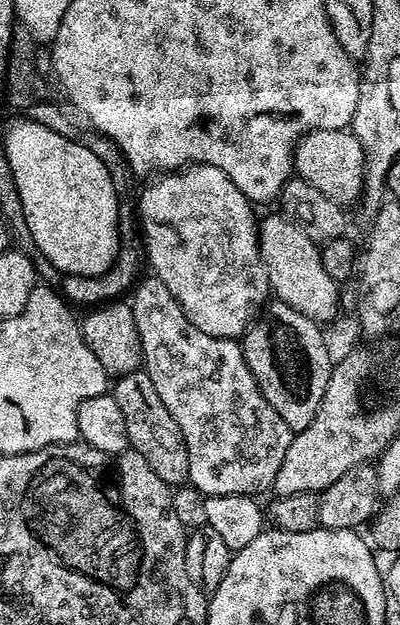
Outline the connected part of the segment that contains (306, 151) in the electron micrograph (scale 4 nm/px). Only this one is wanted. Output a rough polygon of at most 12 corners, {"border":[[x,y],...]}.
{"border":[[350,129],[310,131],[294,147],[297,178],[349,205],[366,186]]}

